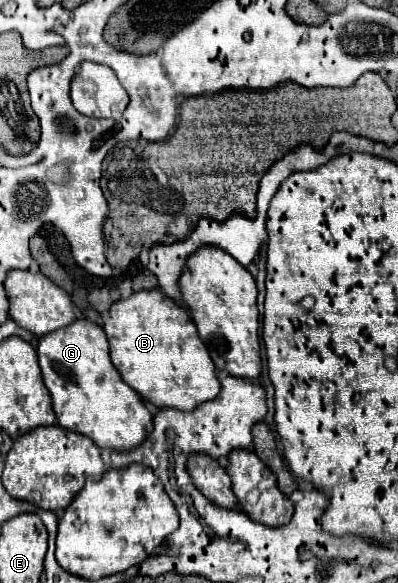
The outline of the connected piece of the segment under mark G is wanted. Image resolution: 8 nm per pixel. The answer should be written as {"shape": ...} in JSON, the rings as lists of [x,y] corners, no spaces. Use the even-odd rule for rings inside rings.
{"shape":[[[79,318],[61,330],[41,336],[37,354],[39,354],[39,368],[43,372],[43,382],[53,398],[53,410],[57,414],[59,426],[85,434],[99,448],[111,448],[111,450],[131,450],[139,446],[153,430],[153,422],[151,422],[153,416],[145,408],[141,396],[123,382],[117,368],[109,360],[109,346],[107,346],[107,336],[103,332],[103,326],[87,318]]]}

